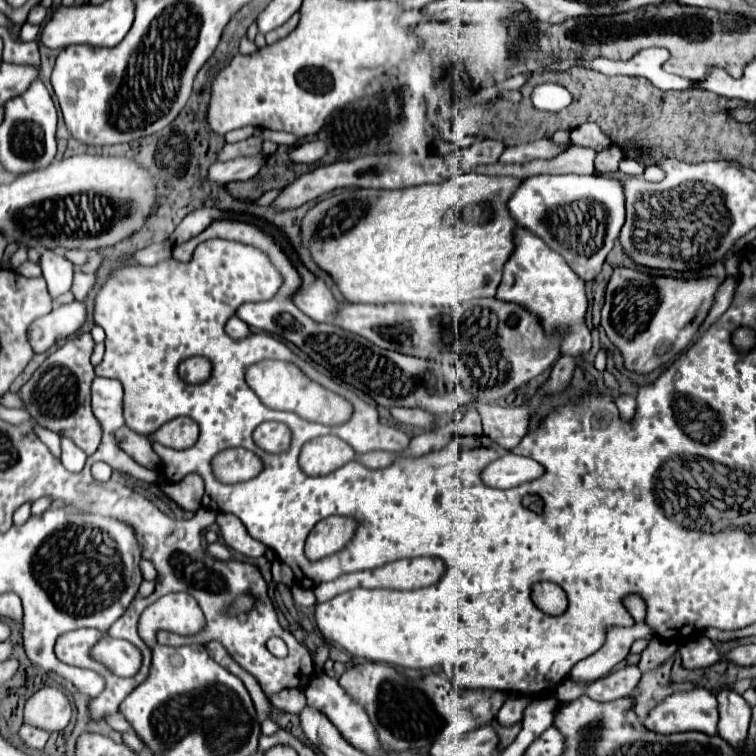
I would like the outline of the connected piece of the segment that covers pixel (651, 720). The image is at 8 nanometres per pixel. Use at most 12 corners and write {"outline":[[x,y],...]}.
{"outline":[[671,693],[643,721],[657,733],[717,733],[717,699]]}

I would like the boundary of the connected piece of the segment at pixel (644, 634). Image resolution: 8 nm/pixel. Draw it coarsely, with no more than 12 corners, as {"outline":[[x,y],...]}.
{"outline":[[637,621],[607,631],[605,645],[579,661],[573,681],[605,677],[629,653],[635,639],[653,639],[655,631]]}

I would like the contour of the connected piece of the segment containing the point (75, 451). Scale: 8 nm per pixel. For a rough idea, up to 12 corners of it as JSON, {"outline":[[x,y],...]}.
{"outline":[[61,435],[61,463],[79,473],[85,465],[81,451],[69,437]]}

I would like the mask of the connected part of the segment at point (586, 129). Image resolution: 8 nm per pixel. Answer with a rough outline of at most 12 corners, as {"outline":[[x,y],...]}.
{"outline":[[585,123],[573,131],[575,145],[603,151],[613,141],[597,123]]}

